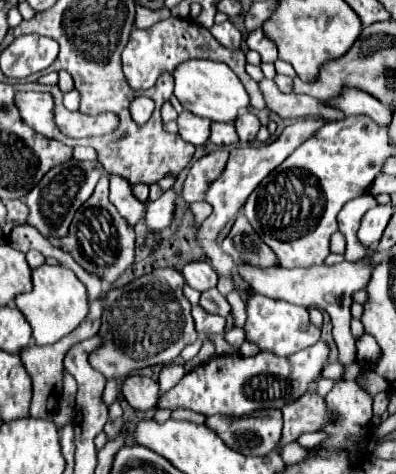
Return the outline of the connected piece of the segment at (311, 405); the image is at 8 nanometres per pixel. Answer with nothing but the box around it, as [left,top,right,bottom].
[280,391,330,445]

